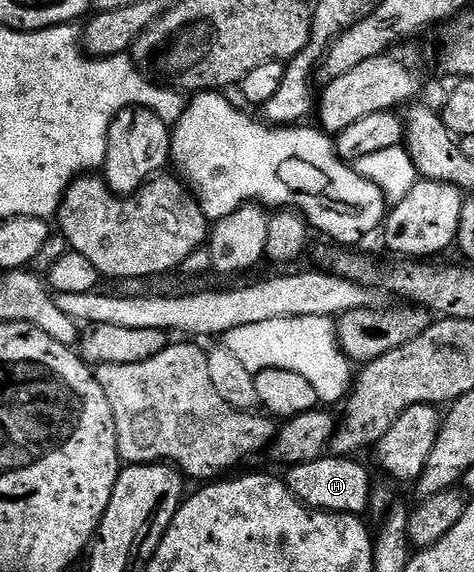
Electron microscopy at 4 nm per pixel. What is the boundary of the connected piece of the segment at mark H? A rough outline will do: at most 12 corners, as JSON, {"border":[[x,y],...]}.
{"border":[[327,454],[285,473],[298,501],[350,516],[370,508],[370,472]]}

